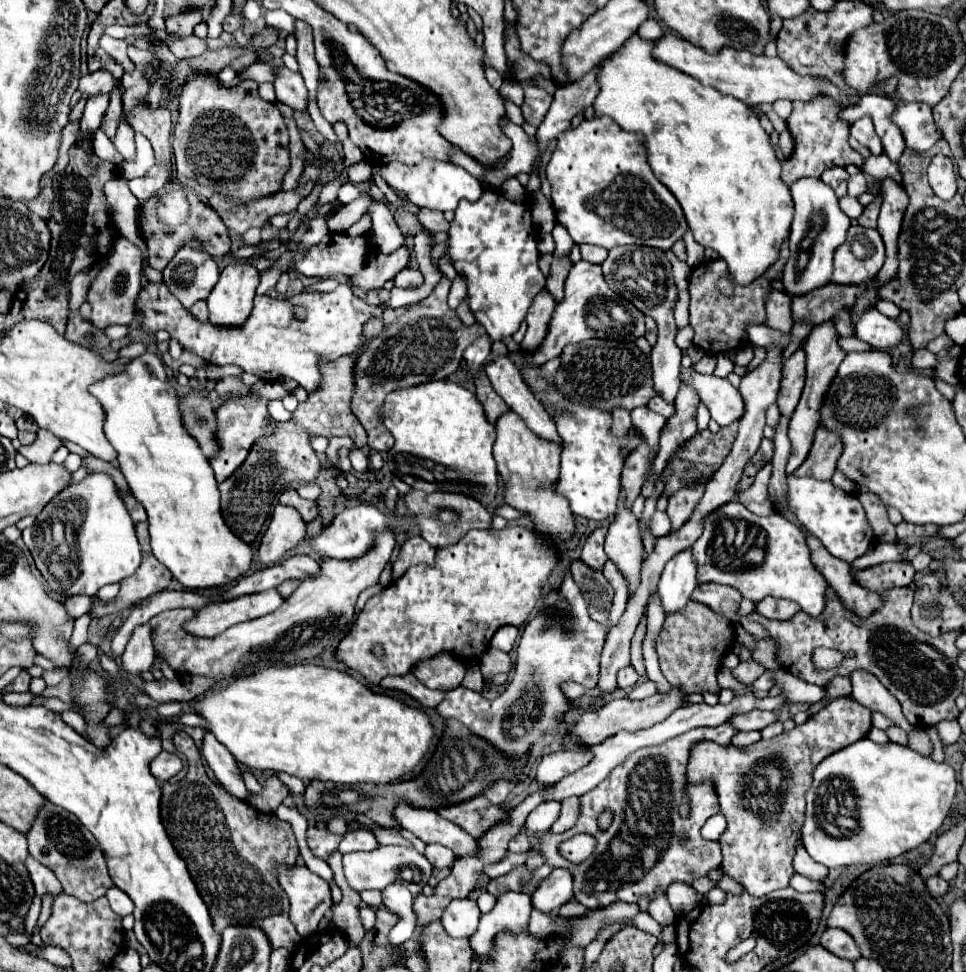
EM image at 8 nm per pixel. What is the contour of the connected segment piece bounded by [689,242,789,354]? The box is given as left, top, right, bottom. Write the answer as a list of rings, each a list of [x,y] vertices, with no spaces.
[[[787,242],[781,246],[781,256],[779,256],[779,260],[777,259],[777,264],[775,264],[775,268],[777,270],[769,270],[769,272],[765,272],[765,274],[761,275],[761,278],[757,278],[757,282],[753,282],[753,284],[749,284],[749,286],[737,286],[735,284],[735,296],[733,298],[727,298],[727,296],[723,296],[723,294],[717,294],[717,288],[715,288],[715,282],[723,276],[723,278],[727,278],[727,280],[731,280],[729,278],[729,274],[727,274],[727,266],[725,266],[725,262],[723,260],[715,260],[715,262],[703,262],[701,266],[697,266],[697,268],[693,268],[693,272],[691,272],[691,276],[689,276],[689,294],[691,294],[691,306],[689,306],[689,322],[691,322],[691,326],[693,326],[693,330],[695,330],[695,338],[693,338],[693,344],[695,346],[699,346],[701,350],[705,350],[705,352],[715,352],[715,354],[719,354],[719,352],[729,352],[729,350],[735,350],[737,346],[741,346],[741,344],[747,344],[747,334],[745,334],[745,326],[747,324],[765,324],[765,312],[763,312],[763,304],[764,295],[772,287],[772,282],[775,279],[781,279],[784,266],[789,258],[789,248],[787,248]]]

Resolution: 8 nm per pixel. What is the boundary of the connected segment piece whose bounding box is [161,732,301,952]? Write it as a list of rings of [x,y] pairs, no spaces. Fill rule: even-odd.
[[[177,732],[173,736],[173,744],[179,752],[187,756],[189,772],[175,786],[171,786],[169,782],[163,784],[161,818],[175,850],[187,862],[189,872],[199,888],[199,894],[203,896],[203,902],[209,906],[215,928],[221,932],[233,924],[243,924],[243,926],[253,924],[259,926],[269,936],[273,948],[287,948],[293,952],[299,946],[301,936],[297,934],[295,926],[289,920],[289,900],[277,880],[277,866],[293,866],[297,864],[299,858],[299,848],[291,826],[283,820],[277,820],[271,814],[257,812],[253,806],[229,796],[227,790],[217,788],[209,780],[205,764],[201,762],[199,752],[195,748],[195,742],[187,732]]]

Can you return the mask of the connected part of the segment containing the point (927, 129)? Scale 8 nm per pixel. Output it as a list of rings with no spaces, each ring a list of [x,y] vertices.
[[[895,102],[895,104],[897,104],[897,110],[893,112],[891,118],[901,128],[907,146],[917,152],[929,150],[941,138],[933,122],[931,106],[919,104],[919,102],[911,102],[911,104]]]

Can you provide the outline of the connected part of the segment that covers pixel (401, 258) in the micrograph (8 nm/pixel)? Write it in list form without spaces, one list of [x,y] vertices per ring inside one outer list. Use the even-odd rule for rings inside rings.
[[[403,244],[393,254],[381,254],[379,250],[371,248],[367,252],[367,264],[361,272],[351,276],[351,284],[361,292],[379,290],[387,280],[391,280],[399,270],[407,268],[409,264],[409,248]]]

